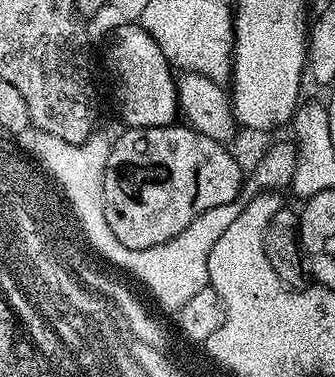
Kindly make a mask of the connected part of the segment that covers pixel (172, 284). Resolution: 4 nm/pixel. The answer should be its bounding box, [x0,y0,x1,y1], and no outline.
[89,140,299,312]

